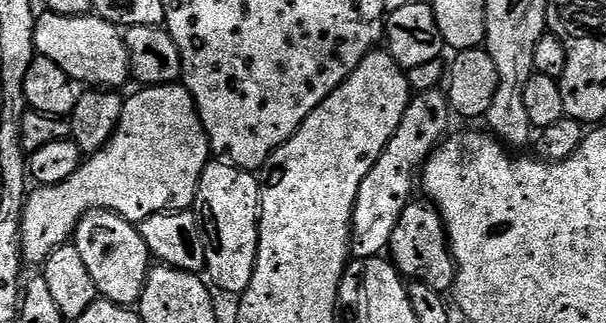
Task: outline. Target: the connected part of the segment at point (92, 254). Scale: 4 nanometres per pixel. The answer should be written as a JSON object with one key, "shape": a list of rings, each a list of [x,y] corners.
{"shape":[[[97,209],[87,213],[76,225],[74,244],[78,255],[82,255],[82,263],[86,263],[86,271],[90,271],[90,279],[94,279],[97,294],[103,300],[125,307],[139,302],[148,278],[150,254],[133,222],[107,209]]]}

